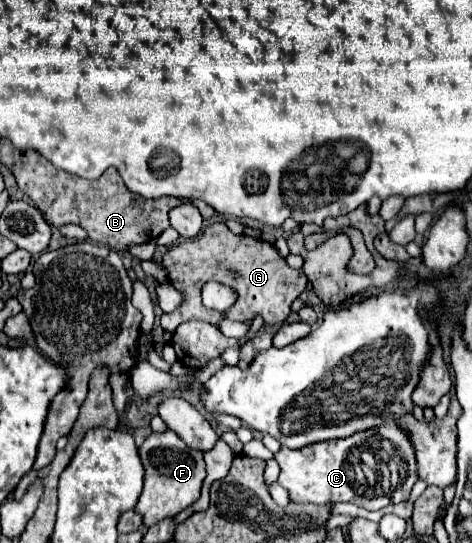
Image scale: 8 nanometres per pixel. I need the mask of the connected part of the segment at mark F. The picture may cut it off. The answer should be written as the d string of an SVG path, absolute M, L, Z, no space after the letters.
M167 429L165 433L151 433L139 447L139 457L145 467L145 485L135 511L143 517L145 527L177 515L199 499L203 479L207 475L203 453L185 447L185 443L177 435L173 435L173 431Z

